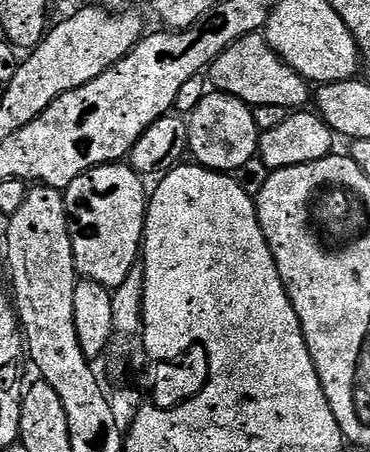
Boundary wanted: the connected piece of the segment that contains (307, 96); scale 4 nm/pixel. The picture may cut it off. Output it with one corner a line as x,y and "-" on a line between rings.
261,32
244,35
236,43
232,43
211,63
208,70
208,81
219,93
227,93
240,99
251,107
284,107
287,111
302,111
312,101
311,82
304,78
266,42

